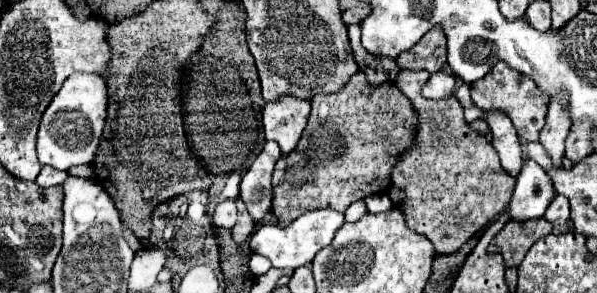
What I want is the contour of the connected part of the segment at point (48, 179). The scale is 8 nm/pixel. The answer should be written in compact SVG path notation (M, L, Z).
M43 166L35 182L37 182L39 186L43 186L43 188L49 188L49 186L63 184L67 176L69 176L69 174L67 174L67 172L63 172L63 170L55 170L53 166Z

